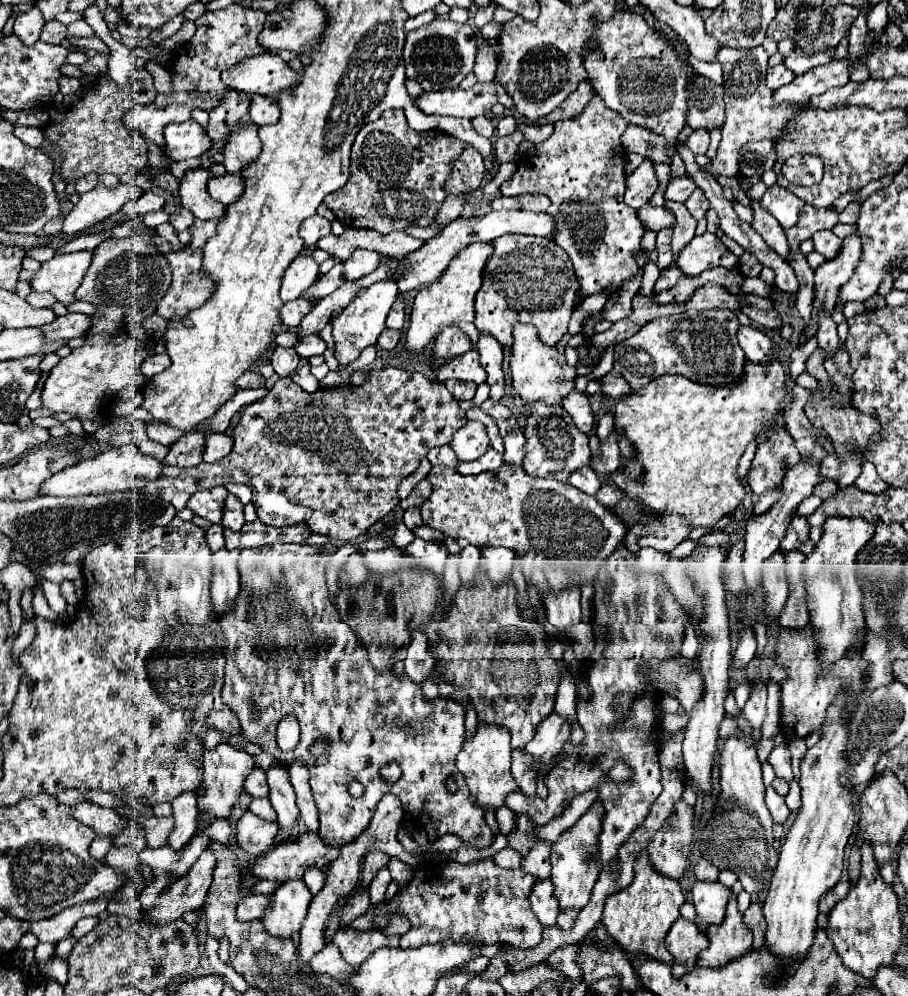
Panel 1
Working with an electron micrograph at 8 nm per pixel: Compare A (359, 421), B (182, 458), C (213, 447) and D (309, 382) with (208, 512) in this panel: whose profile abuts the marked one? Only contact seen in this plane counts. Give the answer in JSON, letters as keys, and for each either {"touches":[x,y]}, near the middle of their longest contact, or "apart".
{"A":{"touches":[203,490]},"B":"apart","C":"apart","D":"apart"}

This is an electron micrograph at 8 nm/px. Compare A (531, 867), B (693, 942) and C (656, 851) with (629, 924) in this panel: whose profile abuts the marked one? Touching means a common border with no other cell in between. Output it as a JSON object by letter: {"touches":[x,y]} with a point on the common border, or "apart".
{"A":"apart","B":{"touches":[665,942]},"C":{"touches":[657,870]}}

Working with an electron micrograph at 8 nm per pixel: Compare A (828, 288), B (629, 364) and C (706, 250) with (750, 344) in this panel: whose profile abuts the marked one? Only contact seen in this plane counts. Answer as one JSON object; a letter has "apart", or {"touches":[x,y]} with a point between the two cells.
{"A":"apart","B":{"touches":[740,345]},"C":"apart"}

